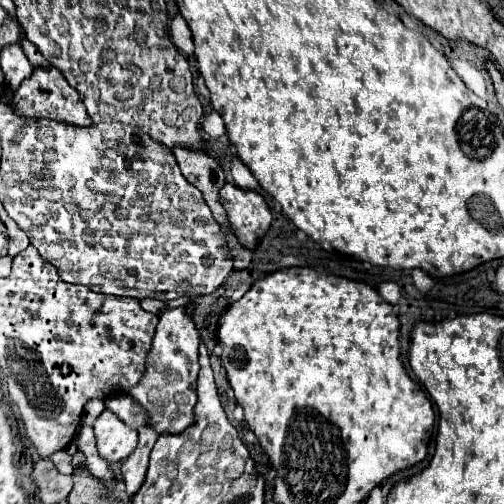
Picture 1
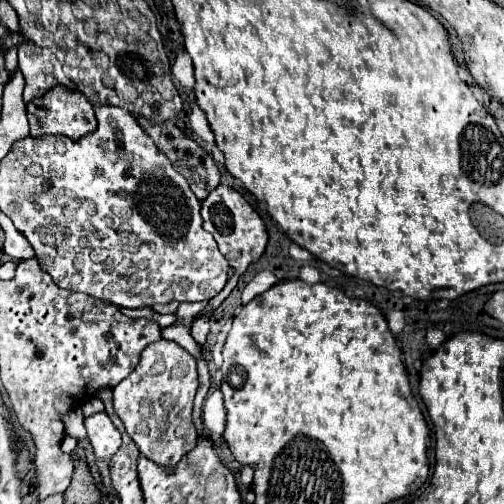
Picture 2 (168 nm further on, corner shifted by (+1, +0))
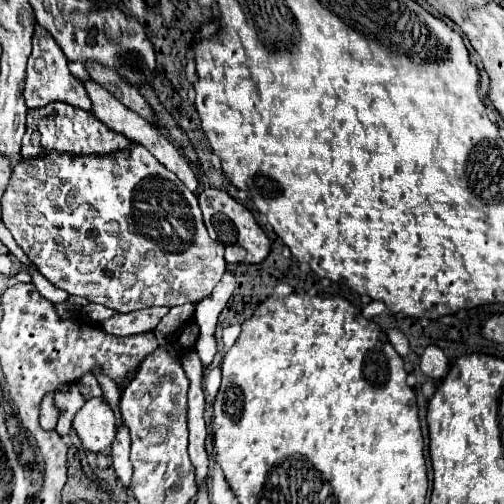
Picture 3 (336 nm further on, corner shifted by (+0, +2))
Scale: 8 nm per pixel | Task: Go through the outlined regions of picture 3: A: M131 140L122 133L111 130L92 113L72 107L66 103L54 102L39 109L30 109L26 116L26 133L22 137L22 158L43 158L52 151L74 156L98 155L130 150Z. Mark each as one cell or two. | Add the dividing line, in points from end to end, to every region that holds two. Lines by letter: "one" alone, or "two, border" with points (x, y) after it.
A: one

